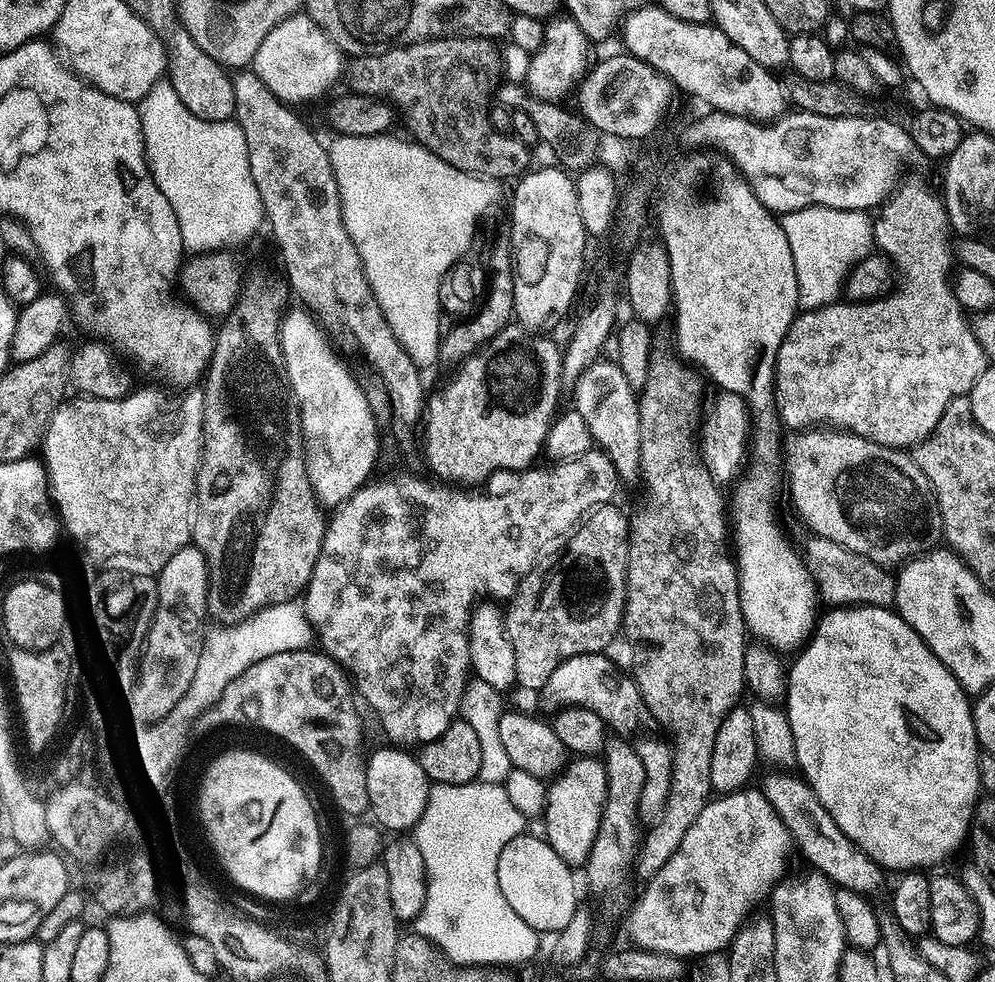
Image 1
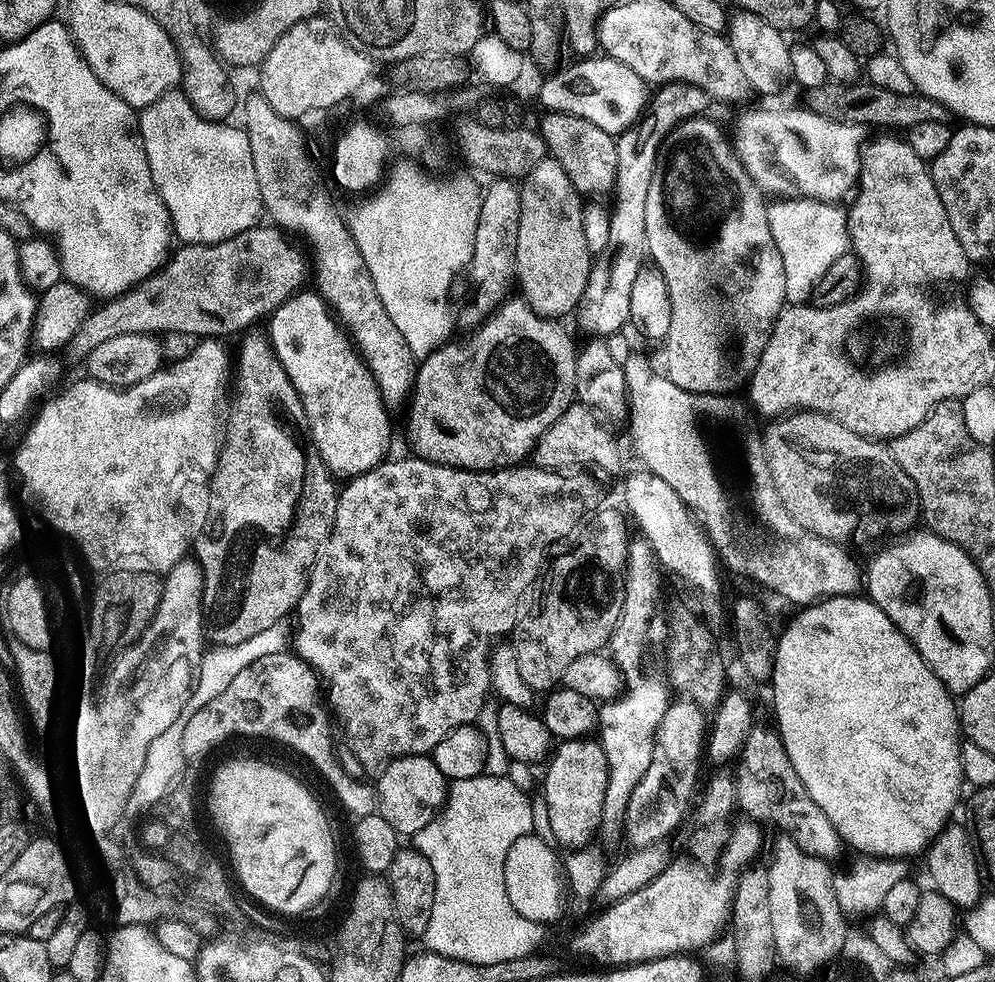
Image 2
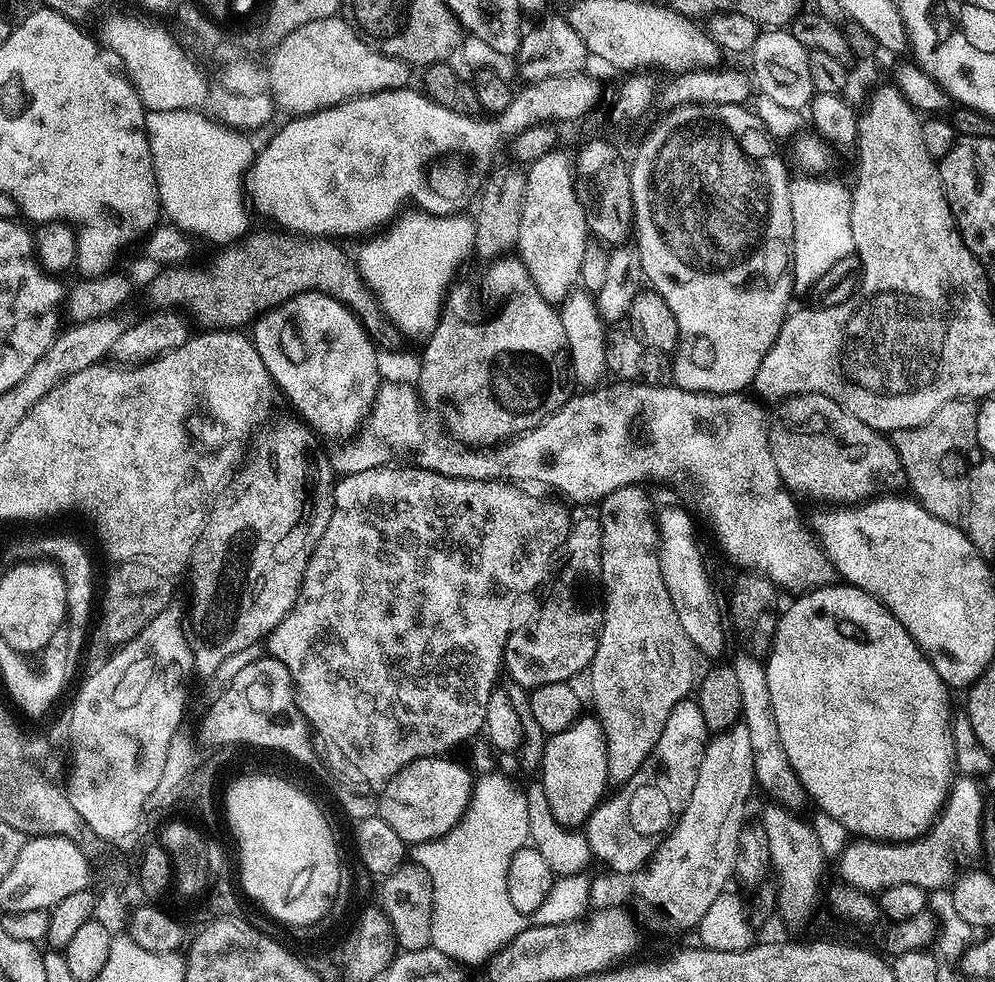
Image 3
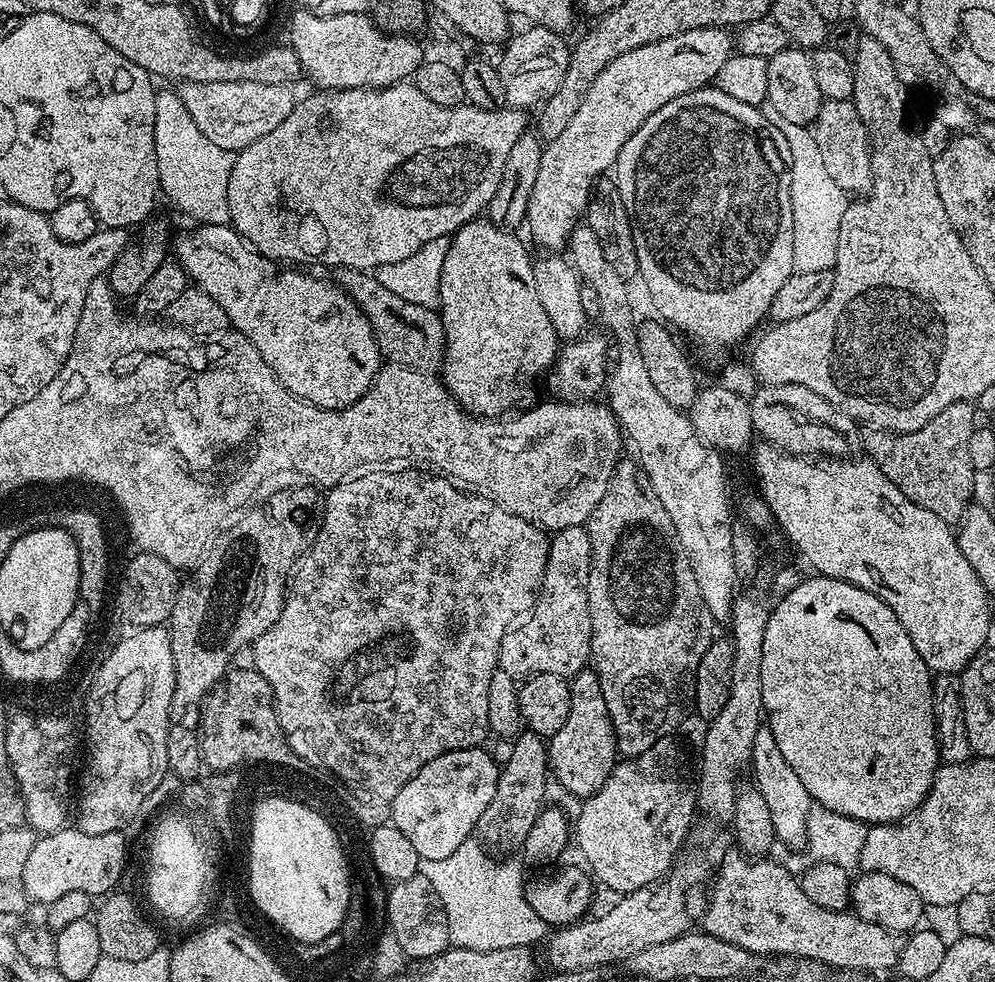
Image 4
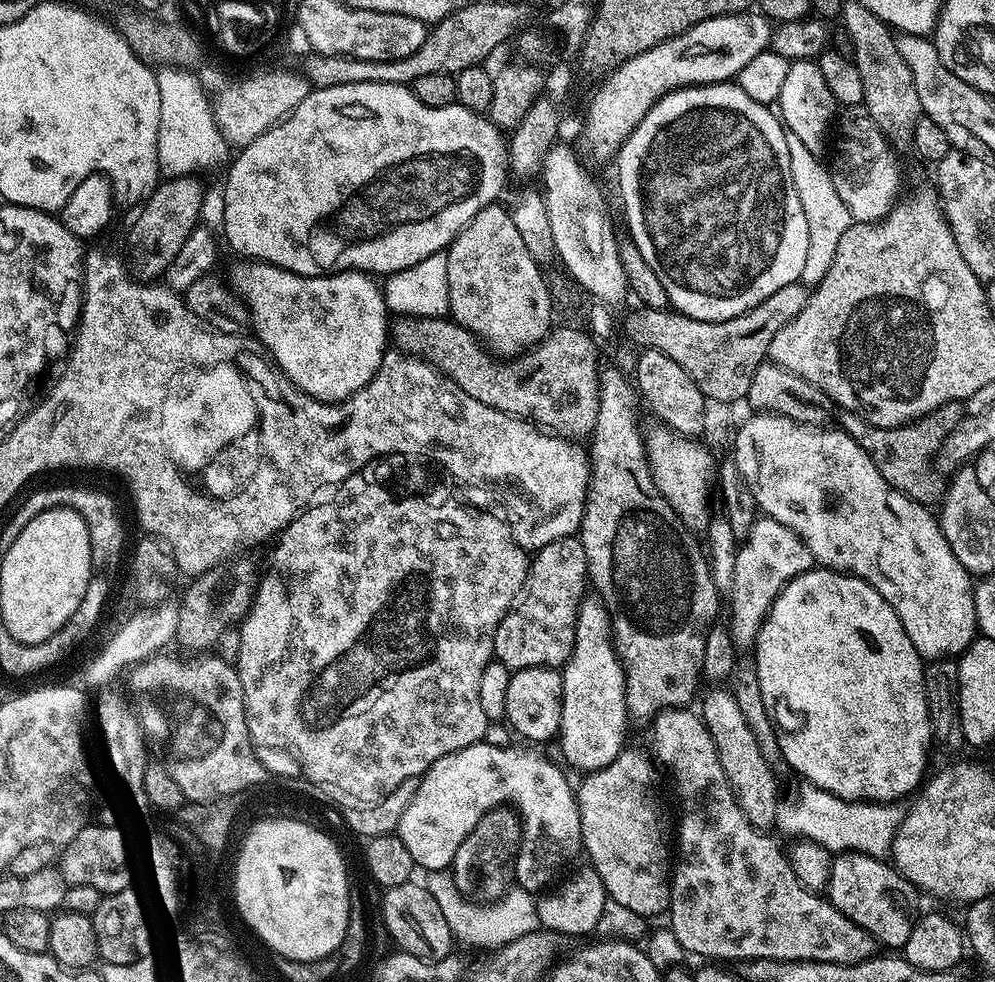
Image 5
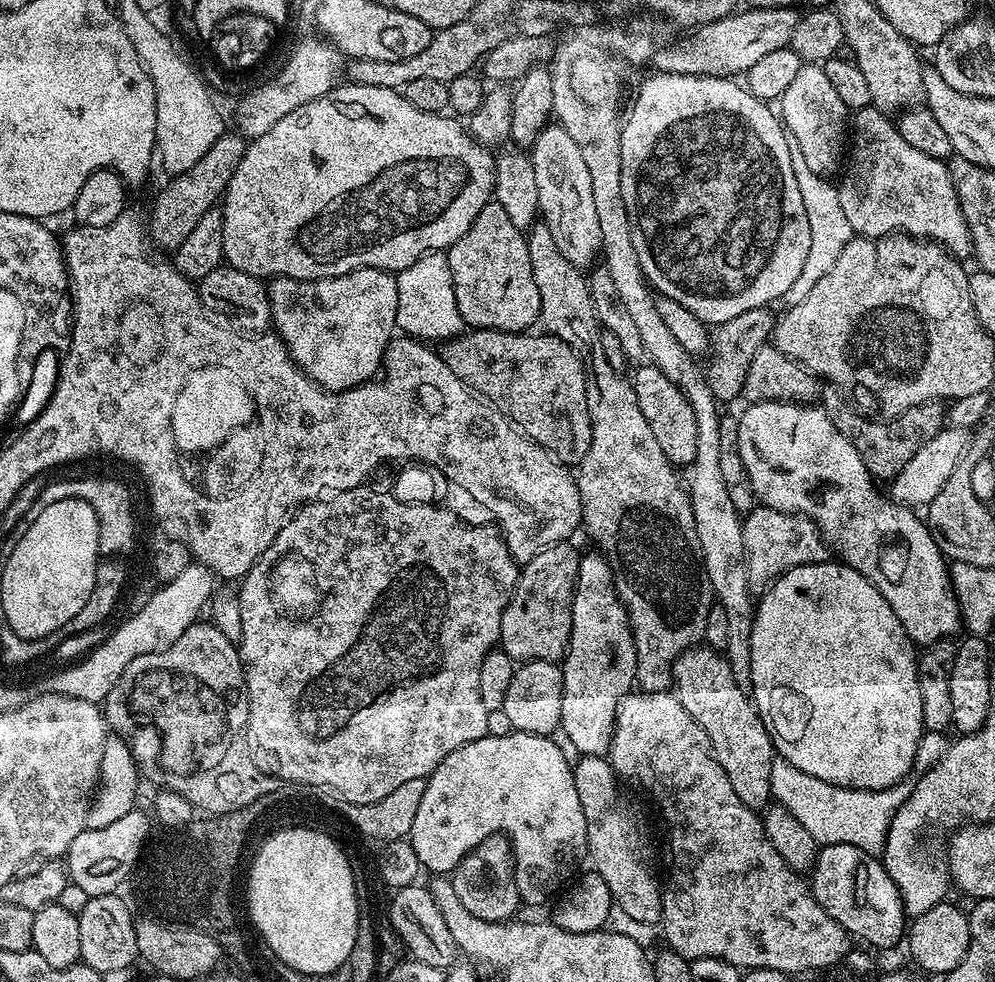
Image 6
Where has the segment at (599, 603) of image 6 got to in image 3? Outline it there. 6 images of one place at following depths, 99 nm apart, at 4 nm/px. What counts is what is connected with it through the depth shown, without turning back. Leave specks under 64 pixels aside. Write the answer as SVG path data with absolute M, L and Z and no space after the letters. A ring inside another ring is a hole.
M581 715L566 730L547 737L538 769L538 781L545 787L553 815L565 826L583 825L589 813L601 807L610 781L606 766L606 738L595 715Z

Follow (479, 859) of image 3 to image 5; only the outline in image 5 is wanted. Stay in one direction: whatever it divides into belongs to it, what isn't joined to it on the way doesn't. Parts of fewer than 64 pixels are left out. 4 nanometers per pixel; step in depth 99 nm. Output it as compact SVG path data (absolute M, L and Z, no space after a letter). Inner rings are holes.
M442 871L427 873L426 887L430 894L434 894L438 906L442 906L442 914L446 914L446 922L450 922L450 930L459 943L461 940L476 948L499 950L505 944L522 938L522 934L530 934L539 929L533 893L526 892L519 886L509 887L507 892L491 902L477 902L457 888L455 879L447 871Z

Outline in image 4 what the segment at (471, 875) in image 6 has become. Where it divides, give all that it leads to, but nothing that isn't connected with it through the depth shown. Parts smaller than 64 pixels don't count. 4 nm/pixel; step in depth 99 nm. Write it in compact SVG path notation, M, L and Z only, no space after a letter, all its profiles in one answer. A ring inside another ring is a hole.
M525 729L513 741L514 753L511 759L501 767L494 798L490 798L490 806L482 810L482 818L478 818L474 829L479 843L496 854L512 854L515 853L512 852L515 848L517 851L527 844L530 830L545 807L544 792L546 782L550 779L547 743L543 737Z

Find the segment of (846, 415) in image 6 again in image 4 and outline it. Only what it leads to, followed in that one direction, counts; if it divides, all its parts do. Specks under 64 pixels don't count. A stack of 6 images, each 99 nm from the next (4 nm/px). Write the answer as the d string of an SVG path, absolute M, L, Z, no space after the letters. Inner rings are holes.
M967 400L954 402L946 406L946 410L934 414L926 426L913 432L885 432L882 428L868 428L862 436L862 448L868 451L865 452L867 459L873 460L878 470L882 470L882 474L886 474L886 478L890 478L890 482L894 482L894 486L898 486L898 490L910 498L910 502L922 506L922 510L930 510L930 514L938 514L938 518L960 522L973 503L972 491L978 479L974 462L970 462L970 438L978 424L976 416L978 408L975 403Z

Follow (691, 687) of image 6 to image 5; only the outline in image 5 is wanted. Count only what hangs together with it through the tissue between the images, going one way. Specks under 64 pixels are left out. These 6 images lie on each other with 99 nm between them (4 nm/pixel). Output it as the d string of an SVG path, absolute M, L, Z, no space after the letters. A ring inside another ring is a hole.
M731 691L710 693L704 700L702 719L716 743L718 758L722 762L728 785L732 788L736 805L754 827L761 830L771 829L776 823L776 815L781 805L780 788L776 785L775 774L772 773L775 772L773 765L768 764L766 758L762 758L754 733L750 731L746 718L742 718L742 710L738 710L738 702Z

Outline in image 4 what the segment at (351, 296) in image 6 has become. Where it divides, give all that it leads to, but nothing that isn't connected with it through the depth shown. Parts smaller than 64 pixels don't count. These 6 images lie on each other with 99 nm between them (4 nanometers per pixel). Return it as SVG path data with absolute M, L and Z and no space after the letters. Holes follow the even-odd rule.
M231 223L227 224L200 224L192 226L189 232L175 233L174 236L174 256L180 263L185 272L188 273L189 281L195 287L201 288L206 294L210 294L210 298L214 298L214 302L218 302L218 306L222 306L222 310L226 310L228 315L228 323L235 331L242 333L247 340L254 346L254 350L258 350L258 354L262 354L262 358L266 362L266 366L270 366L270 370L276 375L280 385L300 400L306 401L319 408L345 408L354 402L358 402L358 398L362 398L366 394L366 390L372 384L372 379L376 377L376 373L382 367L382 357L376 339L372 333L370 322L362 314L362 310L358 310L358 306L348 295L343 292L335 283L323 284L316 276L307 276L304 270L296 270L300 272L287 272L287 267L281 266L277 261L266 258L261 252L257 252L255 248L249 246L245 241L240 239L240 235L236 233L236 229Z

